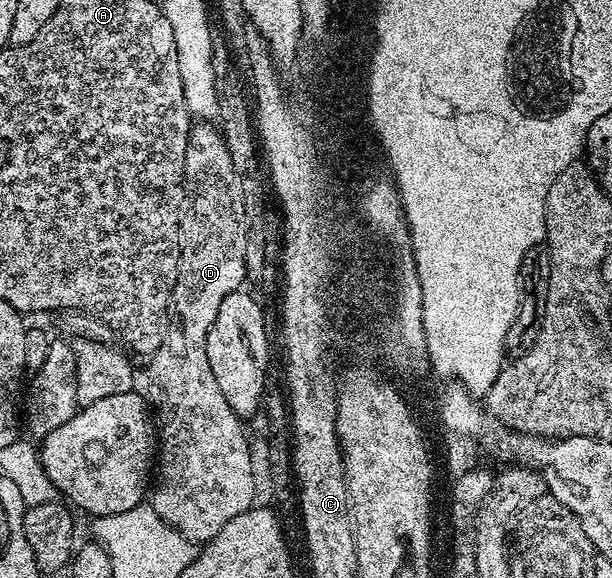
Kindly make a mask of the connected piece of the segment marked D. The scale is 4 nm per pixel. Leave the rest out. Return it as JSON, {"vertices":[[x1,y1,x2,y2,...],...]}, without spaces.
{"vertices":[[193,124,192,132,188,134,188,150,186,151,186,163,184,164,184,188,186,190,186,201,190,206,190,217,192,213,192,226,189,229,187,226,186,232,182,237,180,247,180,276,175,287,172,289,172,300,168,310,168,331,164,335,162,347,158,347,158,351,147,358,148,389,146,388,146,397,150,402,151,408,154,410,154,421,158,426,158,460,154,465,154,484,150,489,150,504,153,511,164,520,165,525,170,525,173,529,177,529,183,537,193,543,207,543,211,541,213,537,218,535,218,531,222,531,222,527,226,527,226,523,230,523,230,519,234,519,234,515,242,515,247,509,253,508,254,502,258,497,258,494,253,490,249,438,246,434,244,435,244,429,240,426,243,425,241,418,236,416,235,411,230,407,230,403,226,403,226,395,222,395,222,391,218,387,218,382,214,379,214,371,210,369,210,359,207,355,206,341,208,339,208,332,212,330,212,325,216,321,218,307,222,307,222,301,231,293,237,292,243,286,240,284,246,281,246,274,248,272,246,247,247,237,250,232,250,225,248,225,250,223,249,209,243,199,246,185,245,182,240,182,240,177,236,174,236,165,232,162,233,150,225,140,225,134,219,128,216,128,217,130,211,129,208,125,211,124]]}

